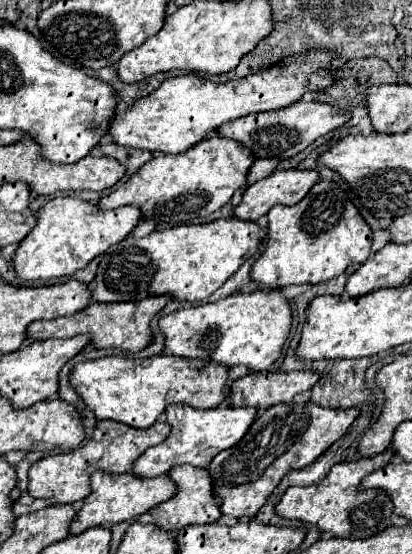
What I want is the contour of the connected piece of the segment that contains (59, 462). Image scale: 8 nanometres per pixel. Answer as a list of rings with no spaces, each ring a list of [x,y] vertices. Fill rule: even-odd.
[[[115,420],[97,422],[95,436],[81,448],[75,448],[65,454],[47,456],[35,462],[29,470],[29,494],[33,498],[55,498],[59,504],[75,504],[89,496],[91,492],[91,474],[97,470],[111,472],[131,472],[133,462],[149,448],[159,444],[169,436],[171,428],[165,420],[155,422],[147,430],[137,430],[133,426],[123,426]]]

